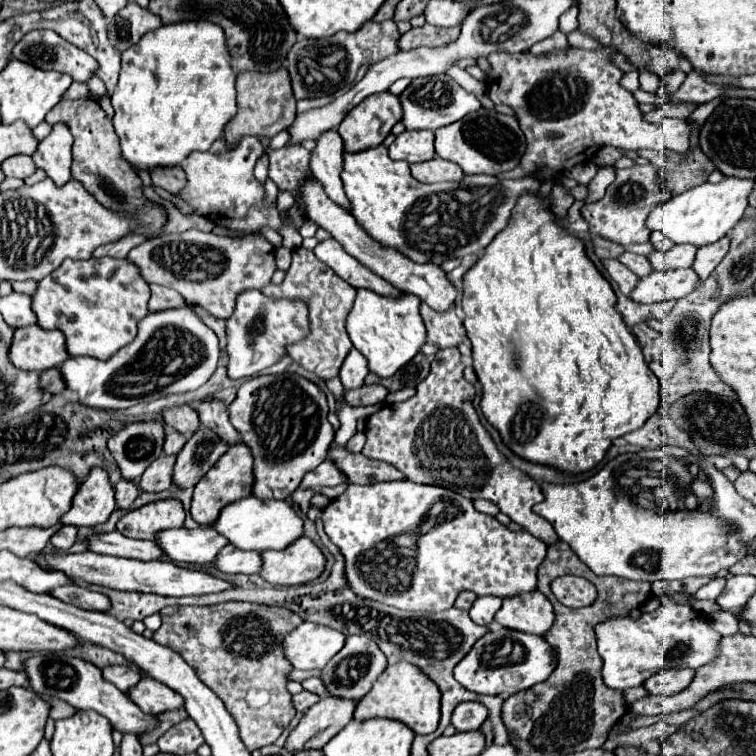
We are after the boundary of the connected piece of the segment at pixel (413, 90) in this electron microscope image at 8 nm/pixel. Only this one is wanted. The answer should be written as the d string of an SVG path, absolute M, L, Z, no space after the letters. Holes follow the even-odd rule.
M433 75L433 77L419 77L413 79L411 85L399 95L401 105L403 105L403 125L405 129L439 129L449 123L455 123L463 119L467 113L477 111L481 103L473 93L467 93L461 85L457 85L451 77L447 75ZM443 89L443 95L441 95Z

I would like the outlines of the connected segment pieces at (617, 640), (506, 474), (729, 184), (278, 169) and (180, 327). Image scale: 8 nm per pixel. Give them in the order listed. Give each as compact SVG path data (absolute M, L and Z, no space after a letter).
M669 594L661 595L661 605L655 613L643 613L641 617L611 617L597 625L597 651L603 657L603 681L613 689L629 689L643 685L651 675L661 669L681 669L709 663L717 655L717 643L721 639L691 607L677 605Z
M457 347L441 349L431 363L431 373L417 385L417 393L411 399L383 405L377 413L367 417L367 443L363 455L395 465L415 483L441 485L471 501L489 499L525 531L541 537L547 545L555 543L557 533L553 525L531 511L531 507L543 499L539 485L507 461L493 437L481 425L473 407L475 389L465 381L463 369L465 363Z
M723 177L719 183L703 183L681 195L675 195L667 203L655 207L649 213L647 227L651 231L661 231L673 243L691 243L695 247L703 247L705 243L715 243L725 237L733 225L745 215L749 203L749 189L753 189L753 179L741 177Z
M285 145L271 149L269 177L279 189L287 189L297 195L297 185L309 175L309 151L301 145Z
M181 307L165 309L161 313L149 313L149 317L141 321L137 337L107 361L97 361L93 357L69 357L61 365L61 375L67 383L67 389L77 391L81 405L93 409L127 409L139 403L167 397L171 393L187 393L199 389L215 373L219 357L221 349L217 335L199 319L199 315L191 307Z

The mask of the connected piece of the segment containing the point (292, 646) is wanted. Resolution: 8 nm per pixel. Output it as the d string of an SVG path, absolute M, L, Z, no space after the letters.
M303 621L285 637L285 657L295 669L323 669L343 649L345 635L325 625Z

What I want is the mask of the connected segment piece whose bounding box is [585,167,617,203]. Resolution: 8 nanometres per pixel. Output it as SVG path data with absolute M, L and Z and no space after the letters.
M601 167L599 171L597 171L597 175L593 177L593 181L589 183L589 197L585 199L585 203L589 203L589 201L597 201L597 199L601 199L603 195L605 195L605 189L607 189L607 185L613 181L613 177L615 177L615 167Z

